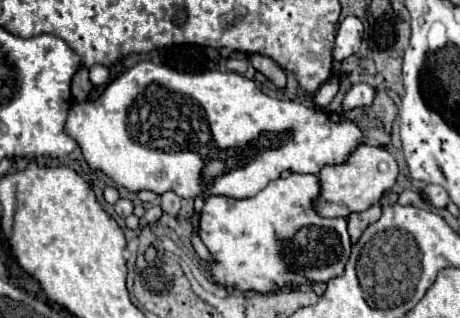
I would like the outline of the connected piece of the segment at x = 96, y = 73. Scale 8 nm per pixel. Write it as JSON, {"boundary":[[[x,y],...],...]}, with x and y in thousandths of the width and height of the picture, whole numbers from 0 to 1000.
{"boundary":[[[202,204],[193,217],[193,248],[198,248],[198,267],[207,267],[207,274],[211,267],[224,267],[237,248],[237,217],[224,211],[224,204]]]}

